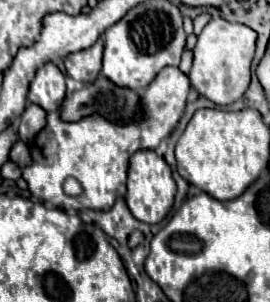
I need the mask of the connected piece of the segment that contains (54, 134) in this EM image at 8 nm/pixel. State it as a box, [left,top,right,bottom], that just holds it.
[22,67,190,209]

